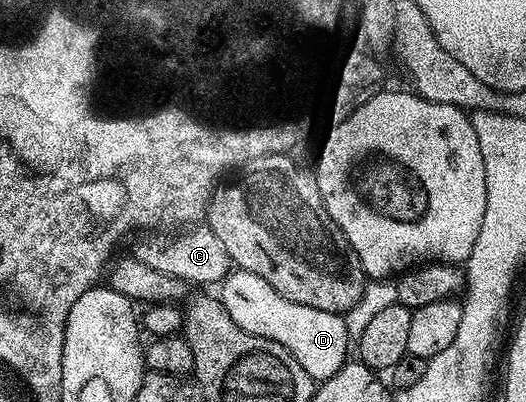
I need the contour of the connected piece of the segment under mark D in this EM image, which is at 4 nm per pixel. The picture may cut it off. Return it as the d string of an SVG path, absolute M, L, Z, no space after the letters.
M230 271L219 285L219 299L231 318L235 318L235 324L243 326L247 334L259 334L259 338L271 338L271 342L287 346L287 350L291 350L299 366L307 370L314 382L339 374L339 370L350 359L351 337L344 315L291 302L283 298L283 294L274 290L266 280L259 278L259 274Z

